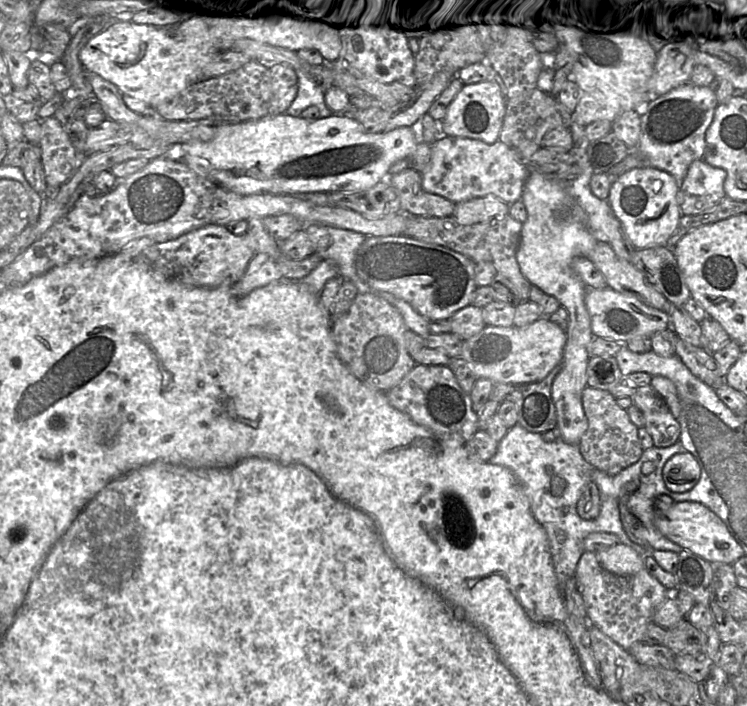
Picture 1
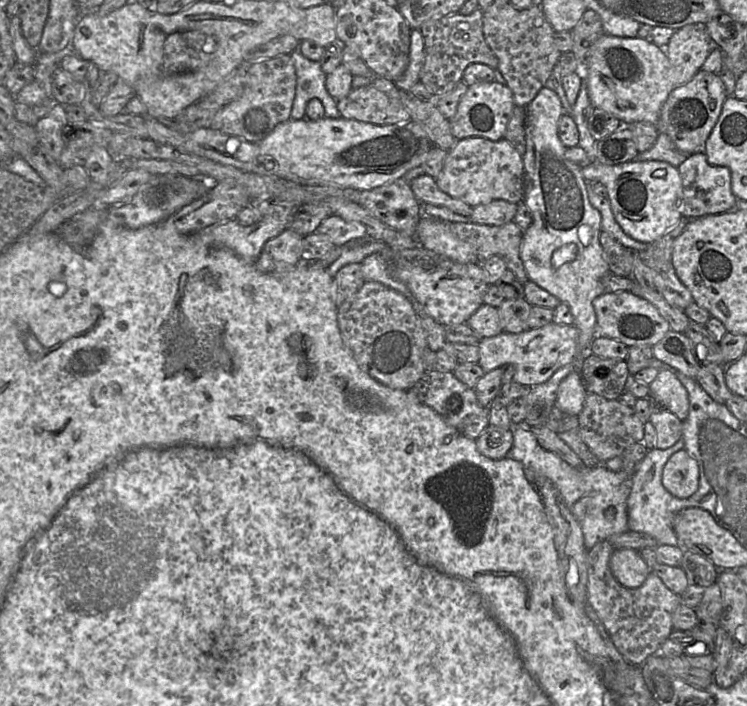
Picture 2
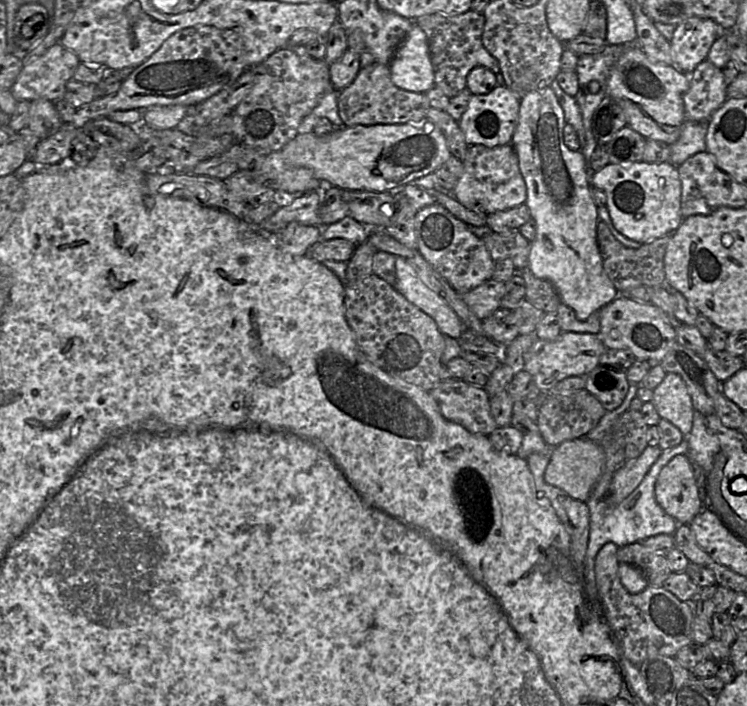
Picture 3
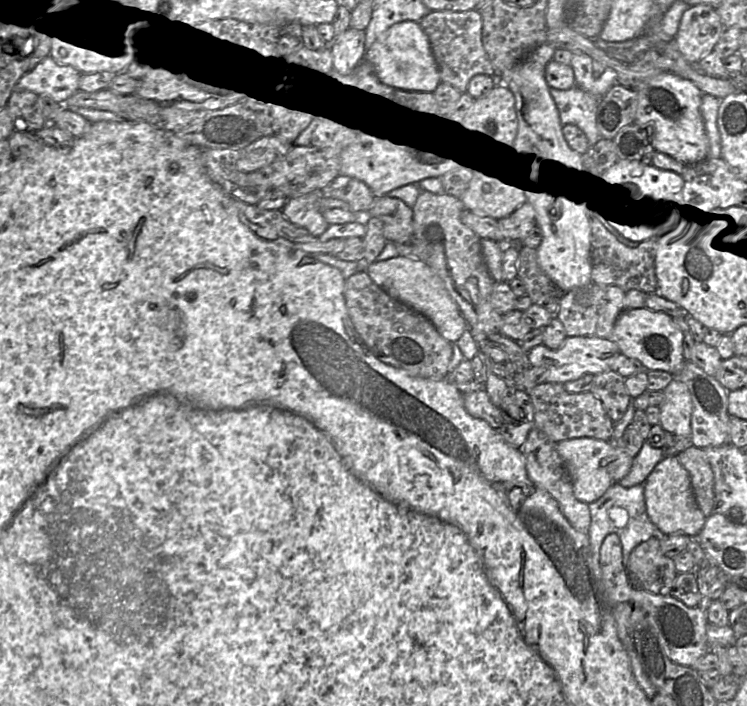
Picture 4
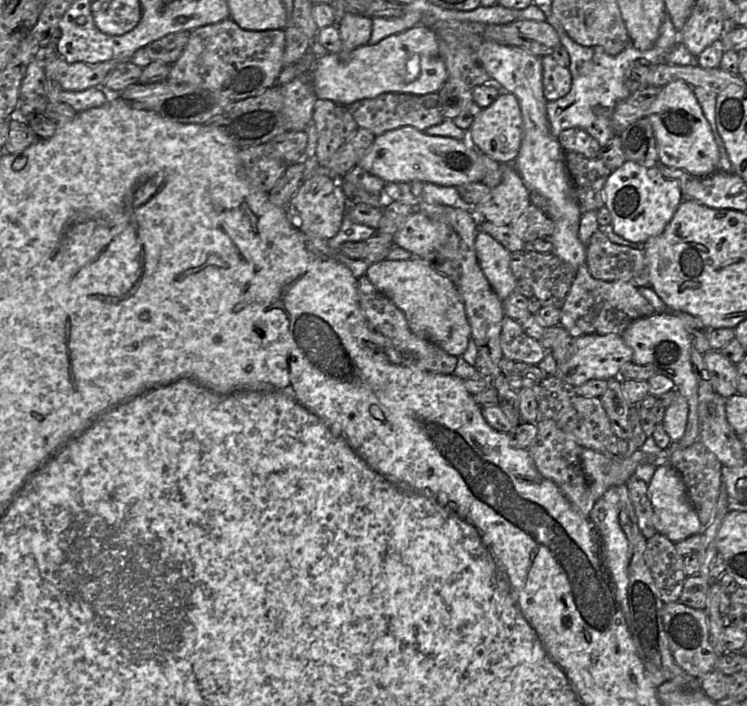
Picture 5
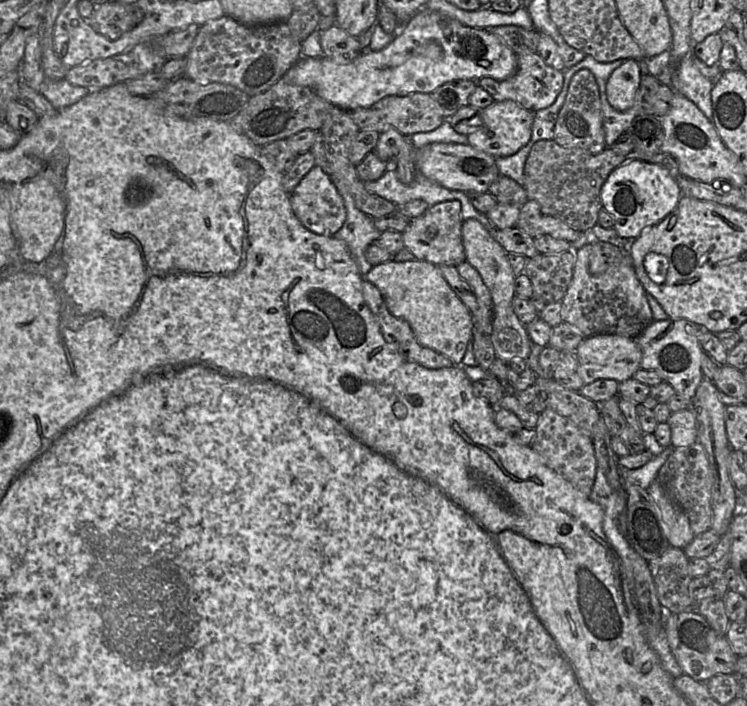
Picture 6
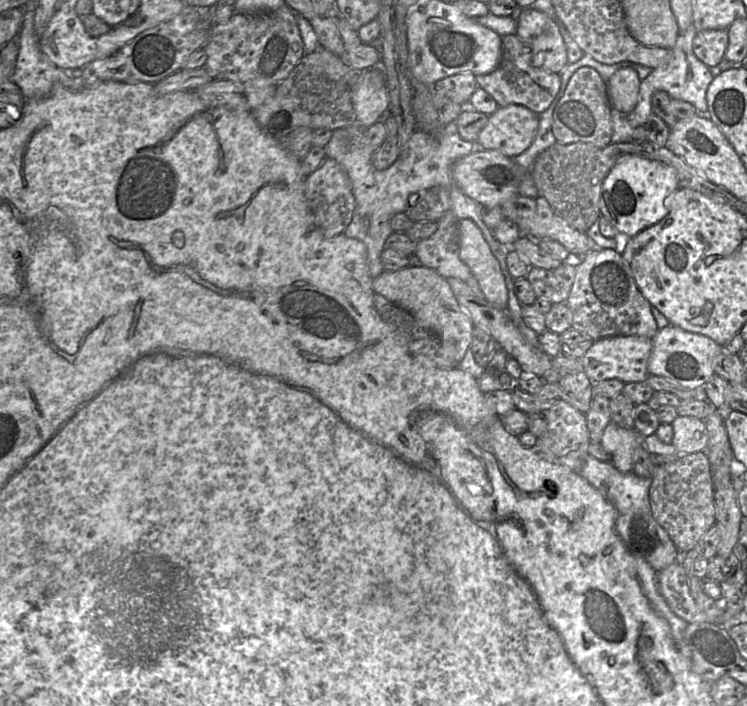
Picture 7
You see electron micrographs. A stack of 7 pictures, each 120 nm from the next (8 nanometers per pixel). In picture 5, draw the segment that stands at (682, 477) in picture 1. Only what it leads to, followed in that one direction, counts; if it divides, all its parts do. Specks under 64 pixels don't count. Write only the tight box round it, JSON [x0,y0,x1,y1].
[648,463,704,543]

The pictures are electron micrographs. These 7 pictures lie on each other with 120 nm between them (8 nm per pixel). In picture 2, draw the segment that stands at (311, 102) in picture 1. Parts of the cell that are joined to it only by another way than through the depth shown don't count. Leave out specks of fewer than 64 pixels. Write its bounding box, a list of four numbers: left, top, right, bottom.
[291,50,342,120]

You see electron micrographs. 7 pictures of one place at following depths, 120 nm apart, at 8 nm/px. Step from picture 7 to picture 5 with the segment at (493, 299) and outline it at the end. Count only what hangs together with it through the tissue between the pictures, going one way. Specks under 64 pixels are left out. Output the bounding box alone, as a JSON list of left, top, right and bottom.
[475,231,548,365]

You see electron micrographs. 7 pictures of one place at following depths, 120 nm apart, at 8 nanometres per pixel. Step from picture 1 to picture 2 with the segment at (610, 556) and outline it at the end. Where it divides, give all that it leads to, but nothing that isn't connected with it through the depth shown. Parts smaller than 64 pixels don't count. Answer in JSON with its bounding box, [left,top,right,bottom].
[609,549,650,588]

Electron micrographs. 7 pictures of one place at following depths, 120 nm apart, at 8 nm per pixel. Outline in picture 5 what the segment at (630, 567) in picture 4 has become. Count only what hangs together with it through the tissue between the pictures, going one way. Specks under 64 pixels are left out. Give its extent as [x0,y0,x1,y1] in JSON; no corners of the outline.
[644,532,686,603]

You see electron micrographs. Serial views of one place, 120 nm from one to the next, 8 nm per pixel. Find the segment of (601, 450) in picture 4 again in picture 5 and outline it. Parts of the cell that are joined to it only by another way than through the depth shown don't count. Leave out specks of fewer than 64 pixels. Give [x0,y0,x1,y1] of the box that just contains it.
[581,448,645,501]

